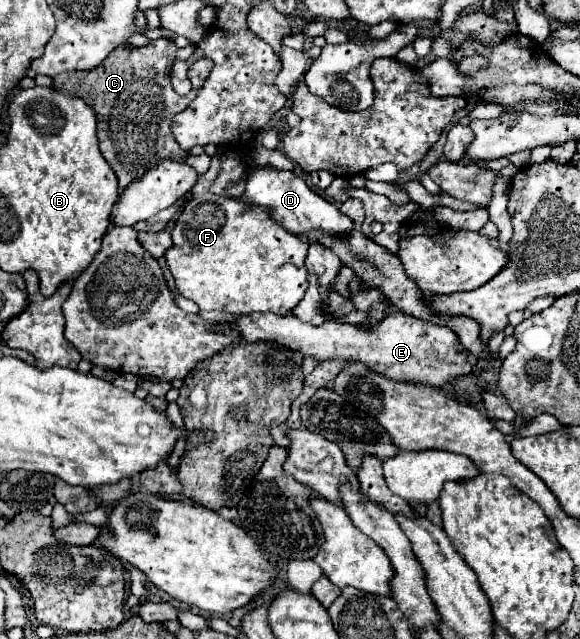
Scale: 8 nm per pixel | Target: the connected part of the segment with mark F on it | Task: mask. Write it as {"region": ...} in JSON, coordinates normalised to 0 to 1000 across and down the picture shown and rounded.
{"region":[[[362,269],[341,275],[334,297],[345,304],[321,316],[297,360],[303,382],[286,394],[286,407],[307,457],[334,469],[345,485],[386,485],[403,495],[438,488],[490,495],[503,488],[531,451],[524,416],[531,379],[476,354],[476,344],[452,322],[359,304],[366,282]]]}

